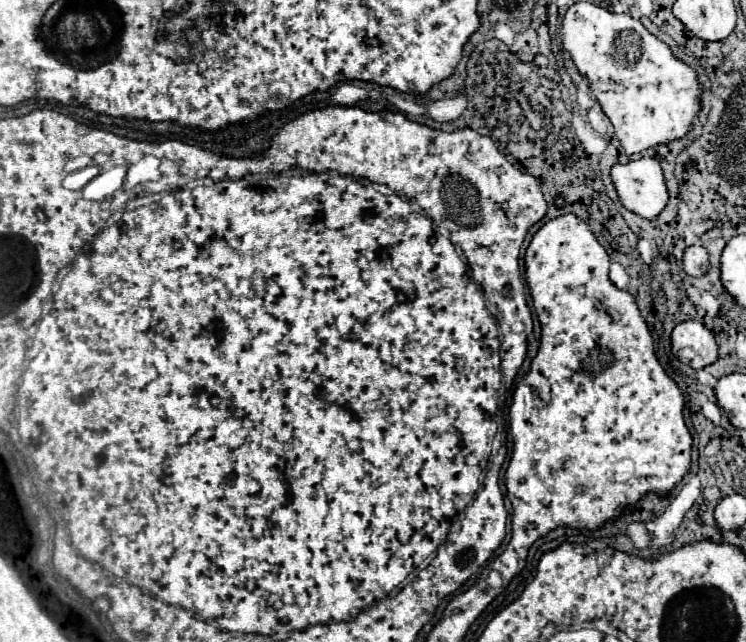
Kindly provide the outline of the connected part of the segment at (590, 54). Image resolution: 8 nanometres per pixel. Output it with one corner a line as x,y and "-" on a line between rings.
580,1
570,5
562,17
562,45
612,121
626,155
682,139
692,129
700,111
696,73
676,59
670,47
648,33
640,21

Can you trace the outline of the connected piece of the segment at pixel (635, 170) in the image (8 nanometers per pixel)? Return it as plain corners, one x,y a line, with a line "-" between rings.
642,157
624,165
616,163
612,167
612,181
620,203
644,219
654,219
668,203
662,169
654,157

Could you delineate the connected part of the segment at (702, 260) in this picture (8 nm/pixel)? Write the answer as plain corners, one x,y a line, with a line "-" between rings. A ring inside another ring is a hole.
686,247
684,251
684,271
692,277
702,277
708,271
708,251
704,247

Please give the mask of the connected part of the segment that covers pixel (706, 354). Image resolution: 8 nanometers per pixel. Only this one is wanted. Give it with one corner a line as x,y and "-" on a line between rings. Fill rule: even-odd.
684,321
672,331
672,353
692,369
702,369
718,359
718,345
700,321

